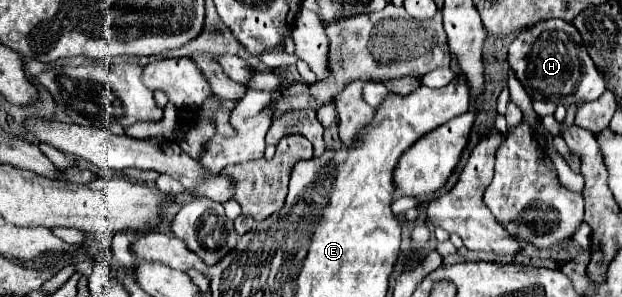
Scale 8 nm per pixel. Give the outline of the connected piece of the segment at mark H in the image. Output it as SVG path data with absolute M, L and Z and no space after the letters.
M546 19L520 33L510 45L508 63L532 101L552 101L554 105L570 107L594 101L606 89L606 79L588 57L578 29L562 19Z

